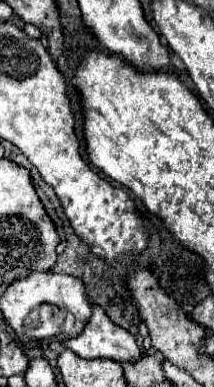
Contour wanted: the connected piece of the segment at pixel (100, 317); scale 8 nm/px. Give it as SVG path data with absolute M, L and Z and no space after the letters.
M92 305L94 313L86 329L74 337L66 339L64 347L72 349L82 359L112 359L118 363L136 363L142 357L142 349L136 343L136 337L110 321L102 307Z

